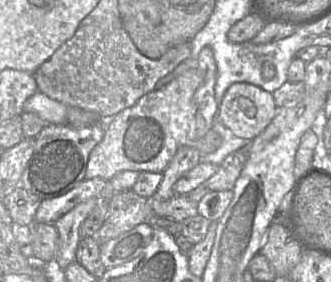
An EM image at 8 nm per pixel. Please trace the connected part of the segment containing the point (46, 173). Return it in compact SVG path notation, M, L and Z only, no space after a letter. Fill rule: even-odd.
M104 123L83 128L69 124L46 124L35 138L35 146L23 172L20 186L41 201L60 197L85 179L89 155L104 137Z

